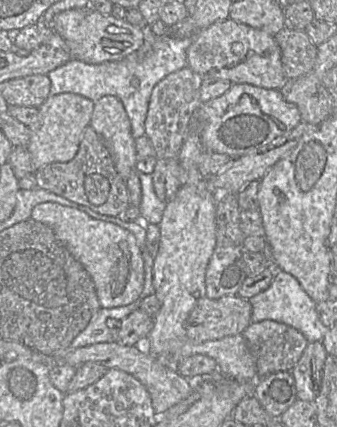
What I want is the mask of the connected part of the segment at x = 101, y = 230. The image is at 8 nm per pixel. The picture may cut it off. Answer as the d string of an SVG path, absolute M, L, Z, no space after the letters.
M55 202L36 205L31 217L51 227L69 253L83 265L94 283L102 308L125 306L138 298L144 286L144 260L130 231Z

